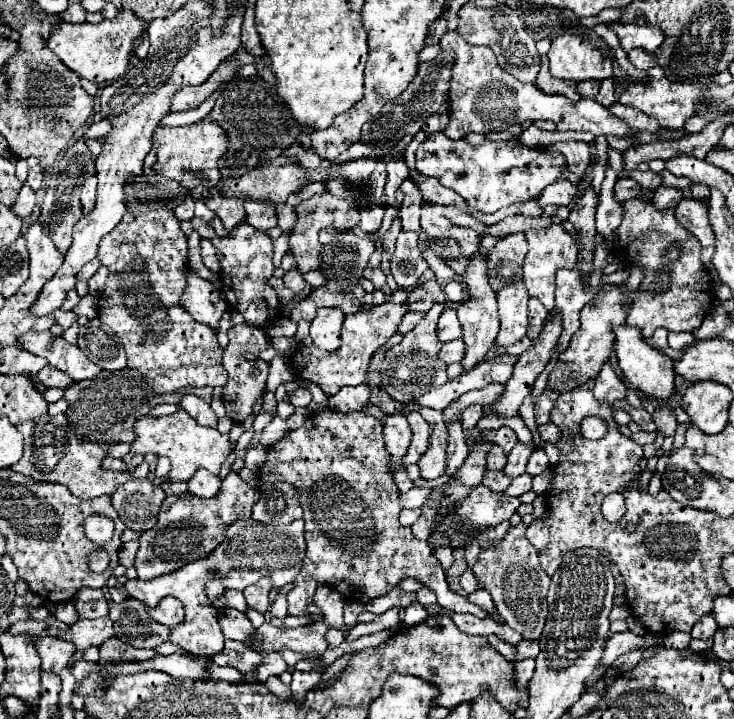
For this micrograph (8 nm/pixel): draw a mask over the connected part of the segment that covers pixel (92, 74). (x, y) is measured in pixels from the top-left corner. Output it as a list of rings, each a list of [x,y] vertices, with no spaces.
[[[121,11],[115,19],[105,19],[97,25],[91,23],[81,23],[81,25],[71,25],[71,23],[59,23],[59,27],[53,31],[47,47],[65,63],[71,71],[75,71],[79,77],[85,77],[93,83],[105,85],[115,79],[119,79],[131,57],[131,43],[135,37],[139,37],[147,29],[147,21],[133,15],[133,11]]]

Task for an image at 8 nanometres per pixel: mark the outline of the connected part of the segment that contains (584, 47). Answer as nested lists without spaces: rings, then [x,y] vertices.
[[[559,35],[551,41],[547,53],[551,75],[559,79],[585,81],[585,79],[607,79],[613,75],[613,61],[603,57],[581,35]]]

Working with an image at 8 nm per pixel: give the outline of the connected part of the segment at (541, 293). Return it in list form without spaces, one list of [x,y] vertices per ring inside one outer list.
[[[551,225],[549,229],[539,229],[539,231],[527,231],[527,241],[529,241],[529,253],[525,257],[525,267],[523,267],[523,281],[527,285],[527,291],[531,297],[537,297],[547,311],[555,307],[555,273],[557,269],[573,269],[577,263],[577,247],[573,237],[561,227],[561,225]]]

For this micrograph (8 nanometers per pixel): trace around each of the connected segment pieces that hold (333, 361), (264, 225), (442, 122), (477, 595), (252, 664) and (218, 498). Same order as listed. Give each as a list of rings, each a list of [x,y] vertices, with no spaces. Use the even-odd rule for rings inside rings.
[[[397,289],[391,297],[387,297],[385,303],[373,307],[371,311],[357,311],[353,315],[345,317],[343,333],[341,333],[341,349],[332,353],[322,351],[314,344],[311,346],[300,346],[297,355],[293,359],[293,371],[297,377],[317,383],[325,395],[335,395],[341,387],[347,385],[361,385],[367,383],[367,369],[371,363],[371,357],[375,351],[397,333],[399,319],[409,311],[407,309],[407,291]]]
[[[245,201],[247,211],[247,223],[253,225],[257,231],[269,231],[271,227],[277,227],[277,215],[275,209],[265,201]]]
[[[431,115],[425,119],[423,131],[425,131],[425,135],[433,135],[439,131],[445,131],[447,123],[449,123],[449,115]]]
[[[475,591],[475,593],[471,593],[469,595],[469,599],[475,603],[475,605],[479,605],[479,607],[483,607],[487,613],[489,613],[489,617],[491,617],[491,613],[493,613],[493,601],[491,601],[491,597],[489,597],[489,593],[487,591]]]
[[[227,641],[225,649],[217,653],[211,661],[217,665],[229,665],[229,667],[235,667],[237,671],[247,673],[247,671],[255,671],[255,667],[263,663],[263,657],[241,641]]]
[[[229,473],[221,481],[221,489],[211,499],[199,499],[191,493],[165,497],[157,525],[143,533],[139,543],[139,553],[135,559],[135,569],[139,579],[155,579],[159,575],[181,569],[183,565],[207,557],[219,543],[223,543],[227,527],[239,519],[249,519],[251,509],[259,499],[259,491],[249,487],[237,473]]]

